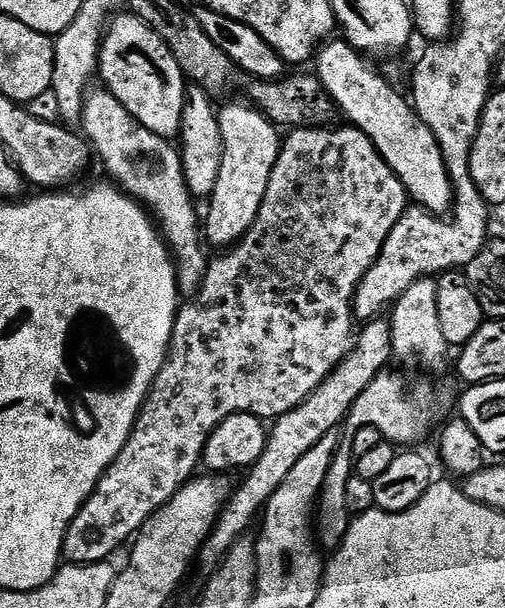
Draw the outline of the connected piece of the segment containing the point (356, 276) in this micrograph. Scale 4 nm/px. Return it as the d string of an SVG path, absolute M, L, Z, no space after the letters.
M327 126L325 128L295 128L289 133L290 137L282 140L282 148L276 158L276 166L272 166L272 174L268 178L268 190L264 194L264 202L260 206L260 214L238 243L233 245L225 254L211 259L206 265L206 273L202 285L198 287L191 304L183 303L178 310L178 317L174 323L174 333L170 339L170 353L166 356L166 365L150 385L150 393L138 412L138 421L130 431L128 442L124 450L120 450L117 458L106 468L106 473L100 478L96 490L80 506L76 518L66 531L62 543L63 557L71 564L100 564L111 559L110 555L131 538L137 537L147 520L158 509L163 508L174 495L182 489L188 481L199 471L202 464L202 451L216 426L224 422L237 412L251 412L254 416L262 417L270 422L275 418L288 414L300 402L304 402L322 384L324 378L335 368L342 359L352 351L356 339L356 313L354 311L354 296L358 293L358 283L364 278L367 270L378 260L380 250L392 234L392 226L396 226L398 219L408 211L408 197L406 187L400 178L384 162L384 158L376 150L374 143L368 139L359 128L345 126Z

